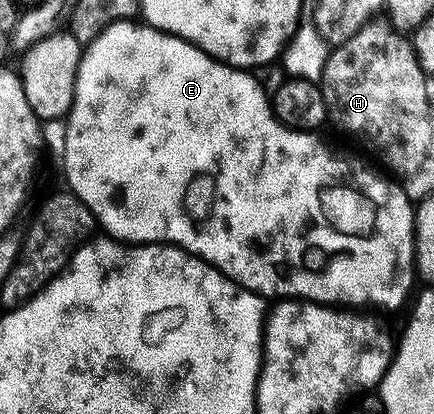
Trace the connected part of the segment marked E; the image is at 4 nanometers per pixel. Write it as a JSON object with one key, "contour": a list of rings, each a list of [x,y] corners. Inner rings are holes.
{"contour":[[[135,19],[115,20],[110,26],[102,30],[83,49],[78,74],[76,75],[76,89],[72,99],[72,108],[66,117],[68,125],[64,128],[64,176],[68,179],[66,184],[67,191],[77,196],[87,208],[94,214],[97,225],[101,229],[105,228],[107,235],[113,240],[118,240],[126,244],[172,244],[176,248],[184,248],[190,254],[202,258],[207,264],[212,264],[223,274],[228,276],[236,284],[240,284],[246,290],[257,292],[259,296],[265,298],[299,298],[301,300],[313,300],[316,304],[327,304],[329,306],[364,306],[360,304],[381,304],[384,308],[396,308],[408,296],[408,291],[412,288],[412,276],[414,280],[414,265],[416,263],[416,213],[413,201],[409,200],[403,187],[391,179],[383,180],[376,172],[371,172],[364,164],[355,164],[352,160],[343,160],[340,156],[335,156],[322,141],[319,135],[311,132],[300,132],[296,128],[288,128],[285,124],[272,113],[269,93],[264,93],[264,88],[255,80],[251,71],[243,68],[232,68],[229,64],[223,64],[221,60],[216,60],[213,56],[208,56],[198,46],[186,42],[177,36],[171,36],[169,32],[159,32],[157,28],[152,28],[146,22],[135,24]]]}

